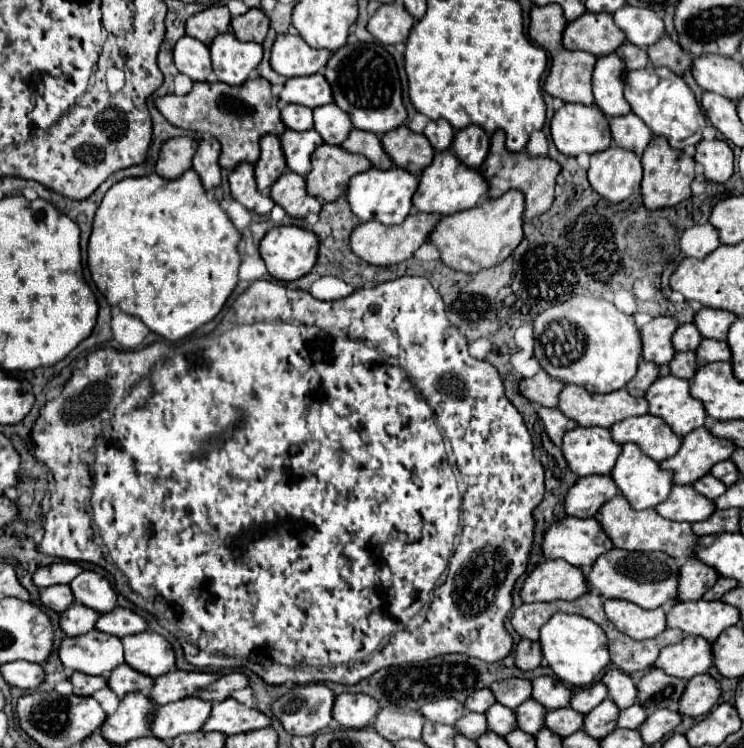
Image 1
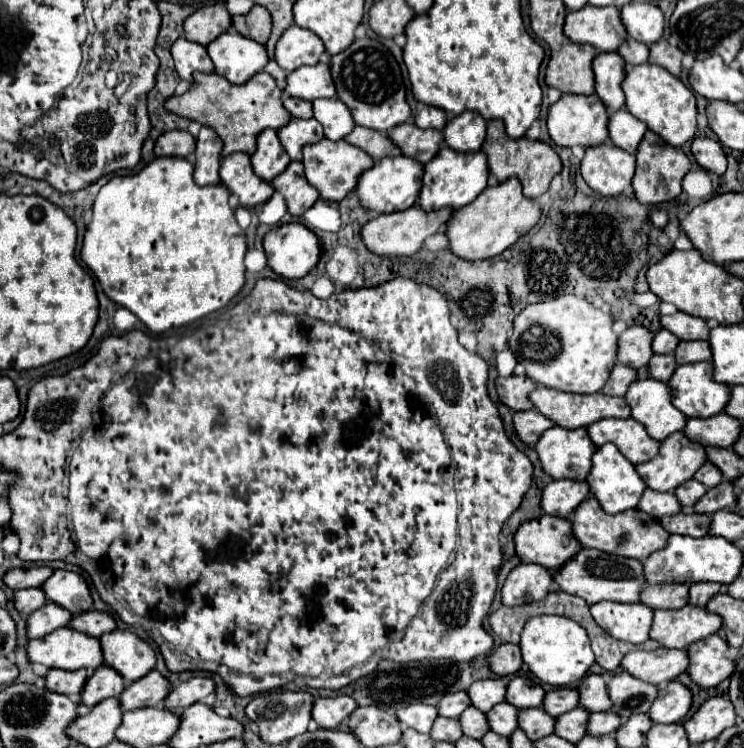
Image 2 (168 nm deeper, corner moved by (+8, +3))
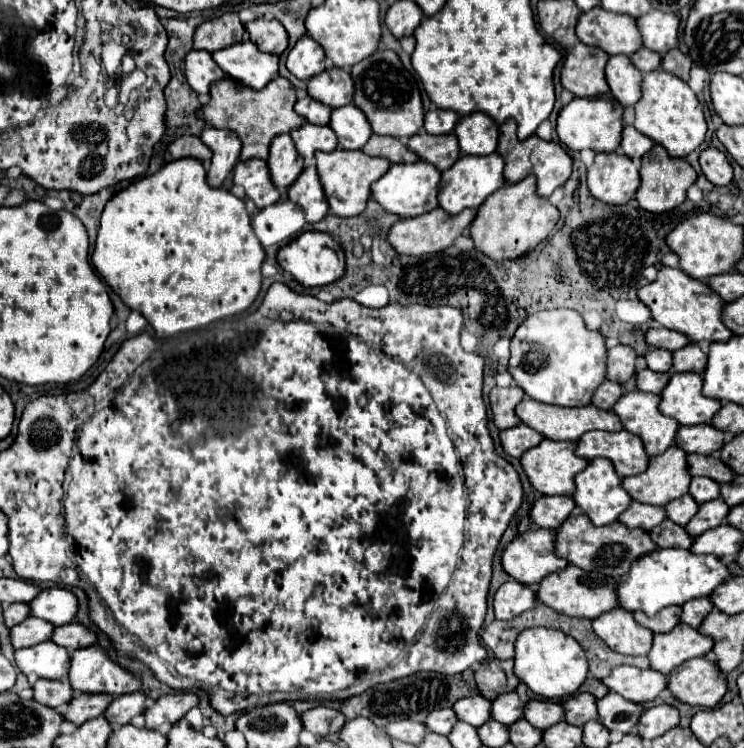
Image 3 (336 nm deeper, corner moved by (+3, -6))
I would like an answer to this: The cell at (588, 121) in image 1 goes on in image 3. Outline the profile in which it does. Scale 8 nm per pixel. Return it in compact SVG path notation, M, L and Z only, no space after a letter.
M576 97L560 111L556 133L560 141L572 151L592 149L596 153L600 151L610 153L610 151L616 151L622 141L622 127L624 127L622 113L624 113L624 107L612 97L594 97L594 99Z

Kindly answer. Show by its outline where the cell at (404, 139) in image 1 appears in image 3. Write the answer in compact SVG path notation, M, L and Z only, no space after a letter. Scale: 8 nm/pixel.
M420 131L414 137L410 137L408 147L420 159L432 163L438 171L450 169L456 163L456 159L460 157L458 137L454 133L448 133L448 135L430 135L426 131Z

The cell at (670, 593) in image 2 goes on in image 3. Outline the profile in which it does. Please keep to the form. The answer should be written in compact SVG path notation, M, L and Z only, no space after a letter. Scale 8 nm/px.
M670 605L670 607L664 607L658 615L654 617L648 617L644 615L642 611L636 611L634 613L634 619L636 623L640 623L642 627L650 629L652 633L668 633L676 627L676 623L680 621L680 613L682 613L682 607L678 605Z

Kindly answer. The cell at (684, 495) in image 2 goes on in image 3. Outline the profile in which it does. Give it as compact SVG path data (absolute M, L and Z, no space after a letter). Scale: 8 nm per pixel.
M682 495L682 497L678 497L678 499L670 501L670 503L666 503L664 509L666 509L668 519L672 519L674 523L678 523L678 525L684 527L684 525L696 515L698 503L696 503L690 495Z

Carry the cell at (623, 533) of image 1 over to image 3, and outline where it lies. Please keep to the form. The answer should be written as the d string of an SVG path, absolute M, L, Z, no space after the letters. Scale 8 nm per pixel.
M574 511L558 529L556 529L556 543L554 553L562 559L566 559L570 565L580 567L582 571L598 571L606 577L624 577L630 565L640 559L642 555L648 555L656 551L656 543L650 539L650 535L642 529L628 529L622 523L610 523L604 527L594 527L586 515Z

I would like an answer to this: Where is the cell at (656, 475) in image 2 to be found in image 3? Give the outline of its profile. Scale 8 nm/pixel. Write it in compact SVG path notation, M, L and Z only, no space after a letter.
M672 445L662 455L652 457L644 473L622 479L622 487L626 487L630 497L638 503L664 507L668 501L688 493L690 479L686 453Z

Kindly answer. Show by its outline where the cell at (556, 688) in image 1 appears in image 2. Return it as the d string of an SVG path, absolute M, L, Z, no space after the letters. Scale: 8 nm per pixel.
M515 676L507 684L507 702L517 708L537 708L545 698L545 690L541 684L533 684L523 676Z

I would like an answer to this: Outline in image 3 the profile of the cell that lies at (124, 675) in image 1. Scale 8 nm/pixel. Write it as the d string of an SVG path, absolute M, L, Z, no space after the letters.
M76 693L68 703L68 711L64 713L64 719L74 723L74 725L82 725L88 719L94 719L94 717L102 715L112 699L114 697L110 697L110 695L82 695L82 693Z

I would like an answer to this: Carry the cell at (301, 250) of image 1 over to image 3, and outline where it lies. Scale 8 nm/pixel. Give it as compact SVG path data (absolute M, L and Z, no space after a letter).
M308 231L292 239L288 245L284 245L278 251L278 263L280 267L290 273L298 283L306 287L324 287L334 281L338 281L346 271L346 257L340 243L330 233L320 231Z

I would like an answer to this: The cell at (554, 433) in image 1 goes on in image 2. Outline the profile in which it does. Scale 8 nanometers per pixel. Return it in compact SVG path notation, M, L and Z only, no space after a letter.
M527 410L527 412L515 412L513 414L513 422L515 422L515 432L517 436L531 444L537 444L537 438L555 426L555 422L549 422L541 412L537 410Z

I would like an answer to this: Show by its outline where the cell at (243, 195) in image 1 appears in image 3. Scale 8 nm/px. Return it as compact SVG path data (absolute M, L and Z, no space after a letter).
M248 159L236 163L234 183L244 187L246 195L256 203L258 209L268 207L280 199L280 193L270 179L268 163L262 159Z

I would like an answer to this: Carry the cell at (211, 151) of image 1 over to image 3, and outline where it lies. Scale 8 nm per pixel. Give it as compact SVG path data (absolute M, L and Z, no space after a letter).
M208 127L202 131L200 139L212 149L212 165L208 171L208 185L220 187L222 181L230 175L234 169L238 157L240 157L240 139L234 131L228 129L216 129Z

